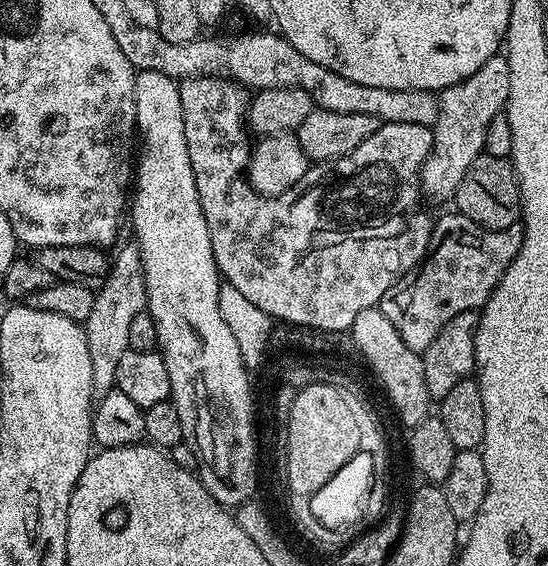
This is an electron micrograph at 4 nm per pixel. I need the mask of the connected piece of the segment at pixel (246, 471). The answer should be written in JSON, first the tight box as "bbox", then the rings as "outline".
{"bbox":[131,70,254,506],"outline":[[[147,70],[137,72],[135,78],[135,114],[137,115],[137,128],[139,136],[145,141],[140,141],[139,155],[135,160],[135,191],[131,196],[131,212],[133,208],[133,235],[137,249],[141,252],[143,262],[143,274],[145,275],[145,302],[151,318],[155,318],[155,334],[157,335],[157,348],[161,353],[163,362],[167,366],[167,378],[171,378],[171,390],[169,395],[174,406],[179,410],[179,422],[183,422],[185,440],[191,442],[197,457],[200,460],[199,479],[205,485],[206,490],[215,497],[220,504],[233,506],[241,496],[249,496],[249,488],[253,488],[253,434],[249,433],[249,398],[254,395],[254,389],[249,386],[251,372],[245,367],[243,354],[239,345],[231,334],[231,329],[223,320],[219,310],[219,292],[223,283],[223,277],[217,271],[215,254],[211,250],[211,234],[207,230],[207,220],[203,218],[203,210],[199,206],[199,190],[195,190],[195,174],[191,170],[191,158],[187,154],[187,138],[183,134],[183,102],[178,81],[172,80],[167,74],[159,74],[159,70]]]}

